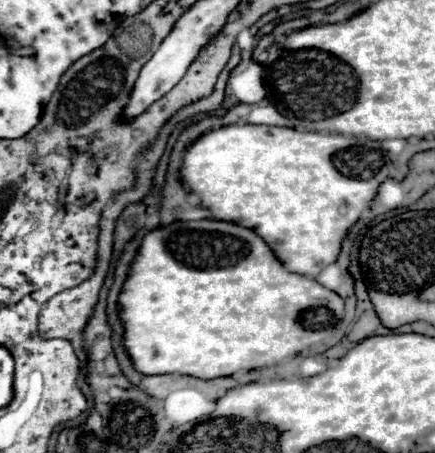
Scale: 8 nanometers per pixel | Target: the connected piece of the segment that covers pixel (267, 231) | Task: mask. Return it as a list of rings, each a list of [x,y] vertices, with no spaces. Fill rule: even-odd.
[[[247,121],[245,125],[225,125],[205,131],[185,149],[179,173],[183,187],[201,197],[201,205],[211,213],[211,219],[223,219],[253,229],[287,271],[317,277],[325,265],[335,263],[347,229],[359,219],[361,211],[371,207],[377,187],[389,177],[383,169],[381,149],[371,147],[369,139],[351,135],[307,133],[289,129],[289,125],[267,127]]]

